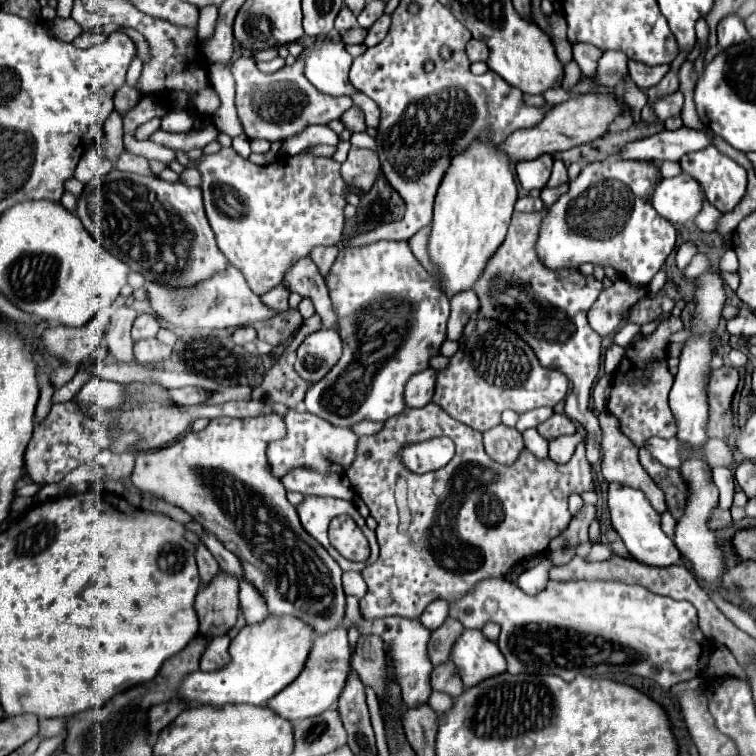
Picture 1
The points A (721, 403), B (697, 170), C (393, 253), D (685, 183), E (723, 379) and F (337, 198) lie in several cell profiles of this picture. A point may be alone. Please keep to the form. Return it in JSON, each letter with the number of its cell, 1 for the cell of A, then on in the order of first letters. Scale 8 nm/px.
{"A":1,"B":2,"C":3,"D":4,"E":1,"F":5}

